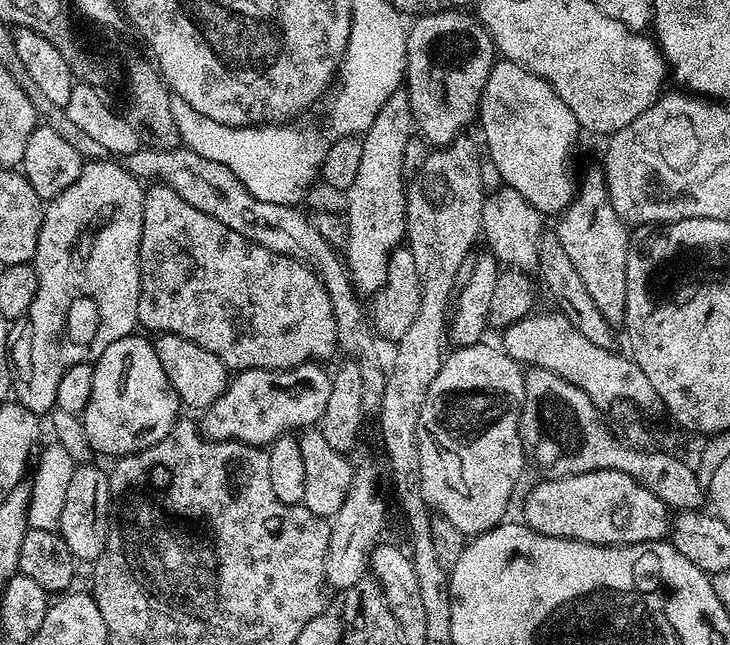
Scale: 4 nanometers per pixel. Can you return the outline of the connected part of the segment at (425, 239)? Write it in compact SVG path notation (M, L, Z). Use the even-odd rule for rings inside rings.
M461 134L452 141L429 151L428 157L418 171L407 181L406 214L408 231L406 246L412 258L424 258L424 266L458 266L462 258L473 251L472 243L481 235L482 206L486 197L484 190L484 172L480 169L480 156L476 153L476 144Z

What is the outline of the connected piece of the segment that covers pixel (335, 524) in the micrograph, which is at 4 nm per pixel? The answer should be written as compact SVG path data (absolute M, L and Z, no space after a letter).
M364 460L355 465L342 510L330 517L330 546L324 559L324 579L327 587L347 590L354 582L365 579L370 568L372 549L381 543L384 532L384 496L376 485L376 468Z

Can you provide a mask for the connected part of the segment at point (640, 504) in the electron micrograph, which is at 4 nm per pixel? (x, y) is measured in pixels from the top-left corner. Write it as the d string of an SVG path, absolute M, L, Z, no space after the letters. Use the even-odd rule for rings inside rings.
M618 470L557 476L539 481L524 496L523 523L538 534L618 548L663 540L670 532L670 509L650 490Z

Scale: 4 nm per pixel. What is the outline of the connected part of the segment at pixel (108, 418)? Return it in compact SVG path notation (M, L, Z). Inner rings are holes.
M140 334L122 338L114 342L114 346L106 346L104 353L94 361L94 386L90 390L90 402L86 402L84 407L82 421L84 420L84 436L88 439L89 446L104 456L129 456L154 446L154 442L162 442L182 412L178 394L174 386L170 386L162 370L162 362L158 362L153 341L143 338L148 339Z

